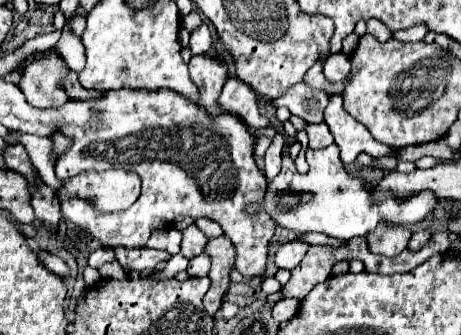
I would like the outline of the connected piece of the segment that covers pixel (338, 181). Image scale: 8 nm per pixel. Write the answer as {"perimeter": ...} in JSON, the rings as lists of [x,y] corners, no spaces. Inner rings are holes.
{"perimeter":[[[335,144],[321,150],[307,150],[307,162],[309,162],[309,172],[299,174],[291,156],[285,154],[279,176],[267,188],[263,206],[271,214],[271,218],[283,228],[289,228],[295,232],[323,232],[333,238],[351,240],[355,236],[365,236],[367,232],[371,232],[379,224],[379,220],[385,220],[387,224],[397,224],[397,226],[417,224],[427,214],[431,214],[433,208],[437,206],[437,200],[433,200],[429,192],[421,192],[421,196],[413,196],[413,200],[387,198],[383,202],[371,204],[369,200],[371,190],[365,188],[363,180],[355,178],[351,172],[343,168],[343,162],[339,158],[339,148]],[[283,192],[289,192],[289,194],[309,192],[313,198],[309,202],[299,202],[289,208],[277,200]]]}

